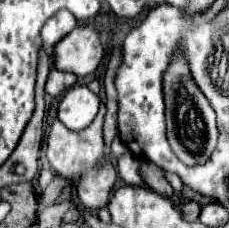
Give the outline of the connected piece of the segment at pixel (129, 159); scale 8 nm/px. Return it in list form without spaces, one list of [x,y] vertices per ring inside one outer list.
[[[125,153],[119,161],[117,161],[117,171],[119,171],[119,177],[125,179],[127,185],[145,185],[145,179],[141,175],[141,163],[139,159],[135,159],[133,153]]]

